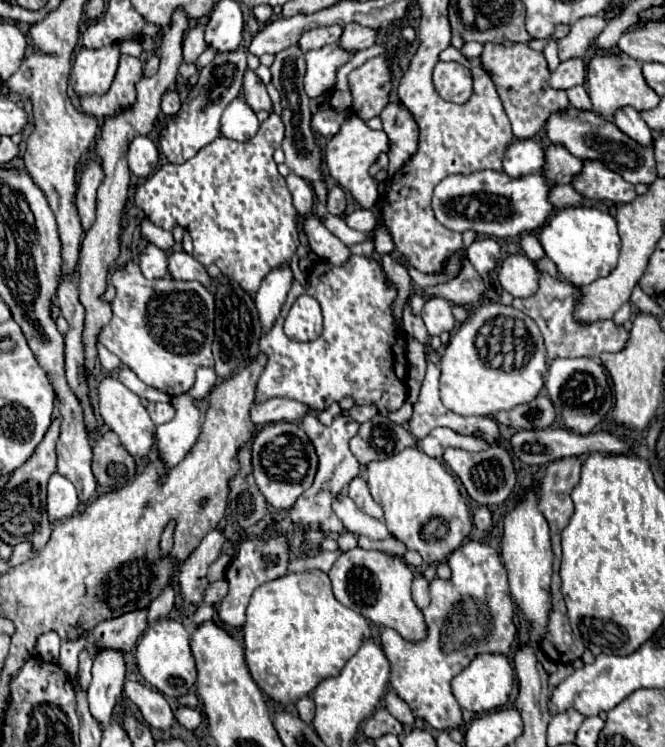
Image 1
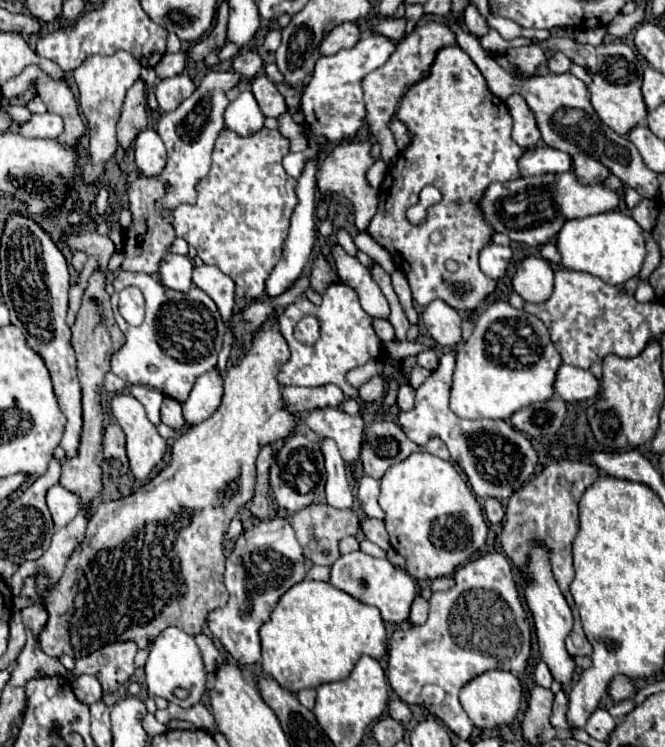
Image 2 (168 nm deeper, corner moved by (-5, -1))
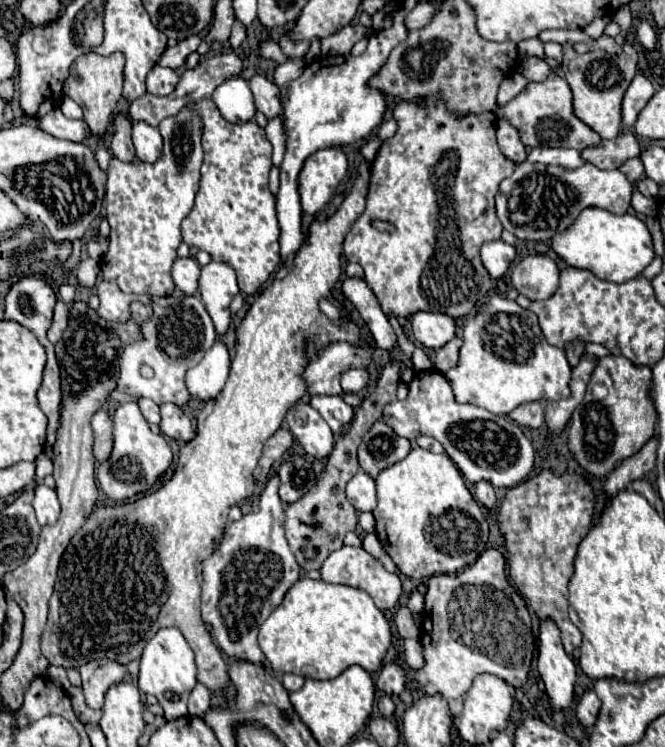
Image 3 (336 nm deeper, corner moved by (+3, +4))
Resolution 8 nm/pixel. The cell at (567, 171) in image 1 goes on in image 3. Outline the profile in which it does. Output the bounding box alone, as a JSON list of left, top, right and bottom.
[583,131,641,169]

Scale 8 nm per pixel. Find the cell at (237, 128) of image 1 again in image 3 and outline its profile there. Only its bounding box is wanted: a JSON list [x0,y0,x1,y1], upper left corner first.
[211,77,255,123]

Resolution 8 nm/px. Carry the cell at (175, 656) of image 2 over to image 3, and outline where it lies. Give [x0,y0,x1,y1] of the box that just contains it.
[139,627,197,721]

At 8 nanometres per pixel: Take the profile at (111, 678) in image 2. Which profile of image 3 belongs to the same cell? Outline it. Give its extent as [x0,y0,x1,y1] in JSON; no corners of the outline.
[79,661,125,709]

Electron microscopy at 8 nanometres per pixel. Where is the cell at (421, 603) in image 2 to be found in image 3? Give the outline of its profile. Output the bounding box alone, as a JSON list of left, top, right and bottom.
[395,607,419,639]

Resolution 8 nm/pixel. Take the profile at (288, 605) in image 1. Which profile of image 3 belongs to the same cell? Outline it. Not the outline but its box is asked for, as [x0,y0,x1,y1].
[259,577,391,679]

